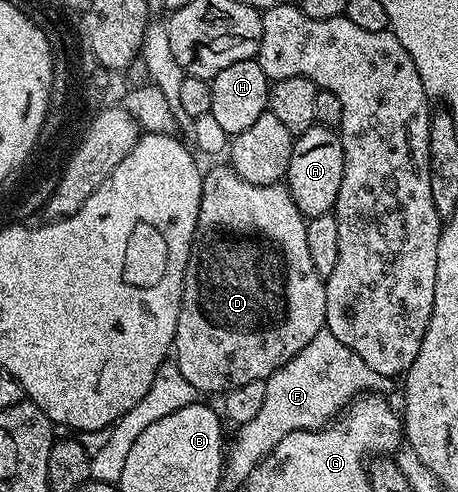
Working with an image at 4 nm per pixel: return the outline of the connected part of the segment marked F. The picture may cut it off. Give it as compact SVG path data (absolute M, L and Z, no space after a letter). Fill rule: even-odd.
M327 329L320 331L302 353L295 355L282 369L264 380L266 385L266 402L262 410L254 416L254 421L239 424L236 444L231 444L230 455L238 462L247 459L259 461L286 437L295 431L316 431L328 426L336 416L358 395L365 394L369 389L376 393L387 392L389 376L374 373L354 349L342 345L334 333Z

